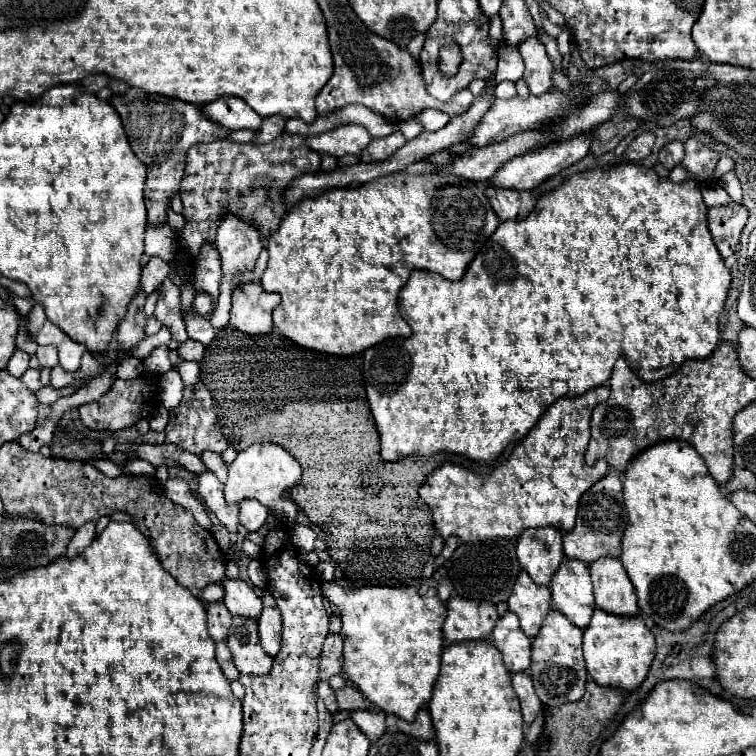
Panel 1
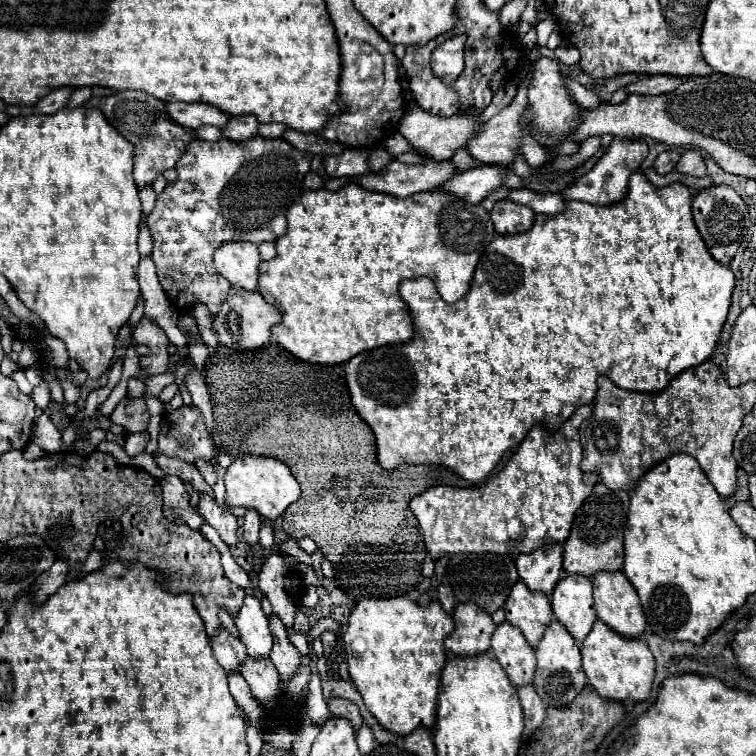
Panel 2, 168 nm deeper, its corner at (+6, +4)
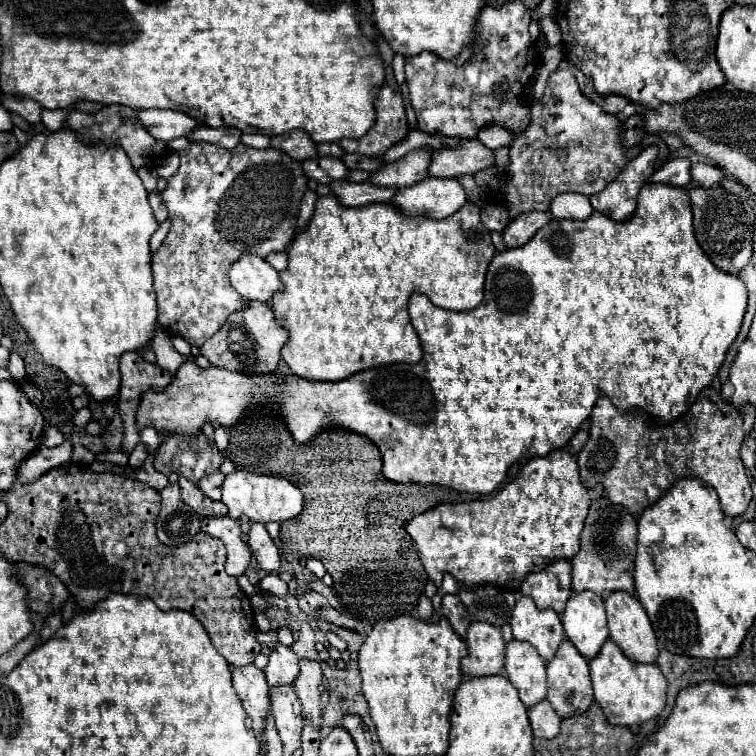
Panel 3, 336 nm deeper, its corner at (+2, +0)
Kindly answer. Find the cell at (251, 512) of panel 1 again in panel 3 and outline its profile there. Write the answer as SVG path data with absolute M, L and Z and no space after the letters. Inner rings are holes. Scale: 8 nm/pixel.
M251 523L249 529L249 549L255 555L259 567L267 573L273 573L279 569L279 551L273 545L273 539L269 537L263 523Z

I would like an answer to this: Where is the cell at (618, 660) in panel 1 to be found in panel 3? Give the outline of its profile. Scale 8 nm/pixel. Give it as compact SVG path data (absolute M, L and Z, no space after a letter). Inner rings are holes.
M607 639L599 649L599 655L589 659L589 667L595 701L613 725L641 725L663 711L667 681L655 663L635 663L611 639Z

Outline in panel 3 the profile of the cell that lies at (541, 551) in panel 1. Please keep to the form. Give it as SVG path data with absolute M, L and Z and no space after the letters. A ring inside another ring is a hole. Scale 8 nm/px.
M557 559L543 571L529 573L521 583L521 593L533 597L539 609L553 609L563 613L565 601L571 597L571 563Z

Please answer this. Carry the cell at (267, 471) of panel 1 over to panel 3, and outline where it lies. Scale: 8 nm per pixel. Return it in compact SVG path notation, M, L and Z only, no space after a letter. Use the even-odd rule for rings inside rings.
M235 471L225 477L223 481L223 497L221 501L229 509L231 519L239 519L245 515L249 521L259 521L259 523L269 523L269 521L287 521L293 519L301 513L303 509L303 493L297 485L283 477L273 477L273 475L259 475L251 471Z

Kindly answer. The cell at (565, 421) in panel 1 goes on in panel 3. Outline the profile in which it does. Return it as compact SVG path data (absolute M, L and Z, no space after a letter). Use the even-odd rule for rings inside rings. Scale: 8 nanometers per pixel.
M563 447L551 451L547 457L537 455L529 459L521 469L521 473L515 477L515 481L505 485L497 493L497 497L453 503L453 505L441 503L421 515L415 515L405 529L413 537L419 551L419 559L437 587L443 579L443 573L451 573L457 581L463 581L467 585L469 583L475 585L479 581L491 581L517 591L527 573L545 569L549 565L539 563L539 559L541 561L571 559L579 551L579 535L591 501L593 501L591 491L585 489L579 479L577 457L567 447Z

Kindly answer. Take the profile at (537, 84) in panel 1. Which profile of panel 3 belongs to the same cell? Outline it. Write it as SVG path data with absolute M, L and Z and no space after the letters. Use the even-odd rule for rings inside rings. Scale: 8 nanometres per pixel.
M557 69L549 75L541 105L531 105L531 123L509 149L511 167L507 169L503 199L511 219L519 213L547 211L551 199L559 193L573 191L591 197L603 191L627 165L625 151L619 145L619 119L585 97L569 69Z

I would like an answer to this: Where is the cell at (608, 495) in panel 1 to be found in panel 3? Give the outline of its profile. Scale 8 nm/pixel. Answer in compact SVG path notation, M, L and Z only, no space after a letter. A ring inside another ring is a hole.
M595 499L589 507L585 527L581 533L581 549L571 559L573 571L573 591L595 591L605 595L609 591L629 591L633 593L633 561L637 543L637 517L629 513L623 505L615 505L609 499Z

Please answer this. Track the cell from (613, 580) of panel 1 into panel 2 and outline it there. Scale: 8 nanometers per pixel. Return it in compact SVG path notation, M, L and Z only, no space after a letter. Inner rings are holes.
M605 571L591 581L597 617L623 637L641 637L647 621L641 601L627 577L621 571Z

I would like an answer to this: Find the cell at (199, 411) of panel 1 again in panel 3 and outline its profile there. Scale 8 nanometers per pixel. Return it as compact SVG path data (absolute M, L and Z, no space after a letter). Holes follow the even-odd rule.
M197 433L195 437L167 437L159 447L153 465L159 473L179 473L197 483L203 473L217 471L221 461L223 455L217 445L209 443L205 433Z

